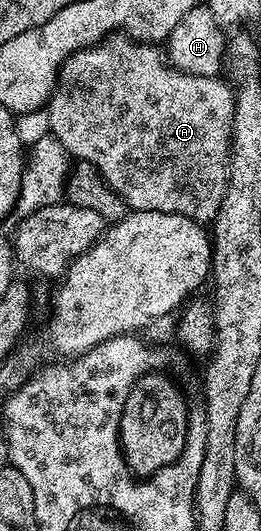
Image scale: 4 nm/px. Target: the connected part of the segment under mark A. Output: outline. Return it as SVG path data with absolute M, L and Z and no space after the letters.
M109 36L102 42L96 43L94 46L87 46L82 48L78 52L74 52L70 57L64 61L62 68L60 69L60 77L56 79L56 87L52 93L51 98L48 100L46 107L46 113L48 113L48 126L51 133L62 143L69 152L69 155L73 159L81 162L89 162L93 168L95 168L101 176L106 180L106 184L110 184L110 188L114 188L114 192L118 192L118 196L122 196L122 200L128 206L129 211L134 210L149 210L150 212L170 212L171 214L181 214L187 218L194 219L195 222L201 224L208 224L213 221L218 212L218 208L222 204L222 196L226 192L226 184L228 183L228 162L232 159L232 121L234 120L234 108L236 107L236 96L233 87L229 85L227 81L223 82L223 77L210 77L210 76L198 76L190 75L184 71L180 71L172 66L166 57L165 51L161 49L159 45L151 42L137 42L135 38L129 38L127 36Z

